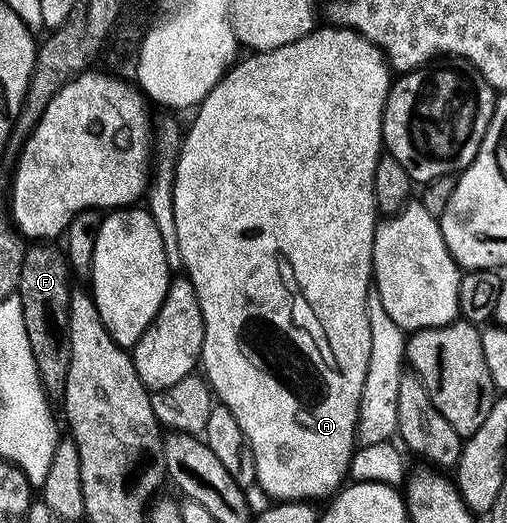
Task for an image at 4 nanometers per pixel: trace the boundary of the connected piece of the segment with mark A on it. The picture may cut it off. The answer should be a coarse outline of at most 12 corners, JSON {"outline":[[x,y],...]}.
{"outline":[[315,27],[174,166],[201,372],[275,502],[343,488],[392,70]]}

